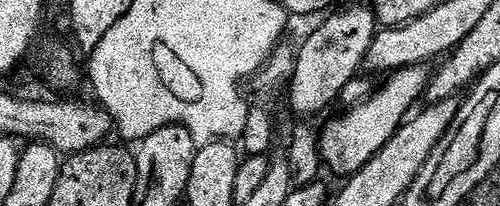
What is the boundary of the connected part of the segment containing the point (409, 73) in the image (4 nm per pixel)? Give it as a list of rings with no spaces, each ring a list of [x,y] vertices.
[[[426,66],[422,67],[402,67],[399,71],[390,72],[386,76],[387,84],[383,88],[376,90],[368,99],[362,103],[354,104],[344,115],[339,115],[324,131],[321,131],[319,138],[319,157],[324,168],[327,167],[335,175],[343,175],[342,177],[350,177],[356,175],[361,169],[365,169],[365,165],[369,165],[369,161],[373,161],[373,157],[377,153],[381,153],[381,149],[391,140],[391,138],[399,132],[399,128],[403,126],[405,120],[412,114],[414,105],[418,99],[422,100],[427,94],[427,84],[431,82],[433,75]]]

